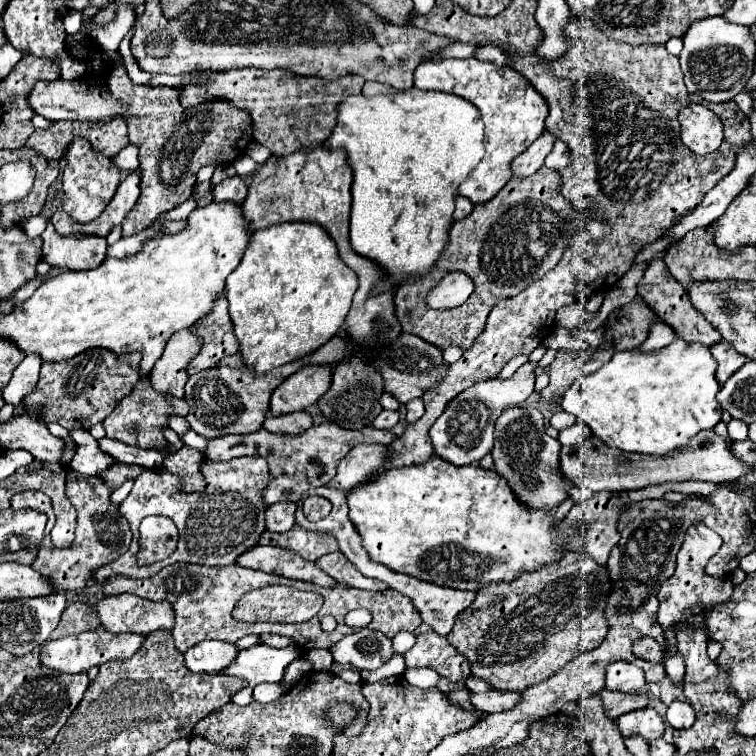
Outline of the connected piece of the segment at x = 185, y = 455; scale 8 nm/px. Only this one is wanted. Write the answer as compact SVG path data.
M181 447L175 455L167 455L163 467L177 473L183 479L183 489L191 493L191 491L201 491L205 487L203 475L199 471L201 463L203 463L203 453L191 447Z

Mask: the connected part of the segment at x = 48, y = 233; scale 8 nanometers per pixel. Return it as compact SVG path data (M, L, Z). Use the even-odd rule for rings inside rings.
M49 223L43 231L43 261L51 267L67 271L95 269L107 257L105 237L93 237L85 233L57 235L55 227Z

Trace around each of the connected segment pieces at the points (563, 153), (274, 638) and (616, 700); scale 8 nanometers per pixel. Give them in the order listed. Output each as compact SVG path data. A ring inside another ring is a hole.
M557 139L553 151L545 159L545 167L557 171L557 169L563 169L567 163L569 163L569 147L563 141Z
M261 635L261 639L271 647L287 647L289 643L295 643L293 637L283 637L283 635Z
M601 691L601 699L603 699L603 707L607 711L607 715L611 719L621 717L623 713L629 711L637 711L649 705L649 695L637 691L637 693L619 693L619 691Z

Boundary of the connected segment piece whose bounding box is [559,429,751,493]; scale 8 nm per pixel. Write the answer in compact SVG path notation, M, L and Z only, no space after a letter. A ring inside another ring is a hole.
M705 429L695 435L687 445L681 449L673 449L665 455L637 455L627 453L621 449L607 447L601 439L589 437L579 445L569 445L559 451L559 465L561 475L571 481L575 487L587 487L591 491L633 491L643 489L647 485L657 485L665 481L713 481L725 483L751 473L751 465L737 459L731 451L733 441L729 437L717 435L713 429Z

